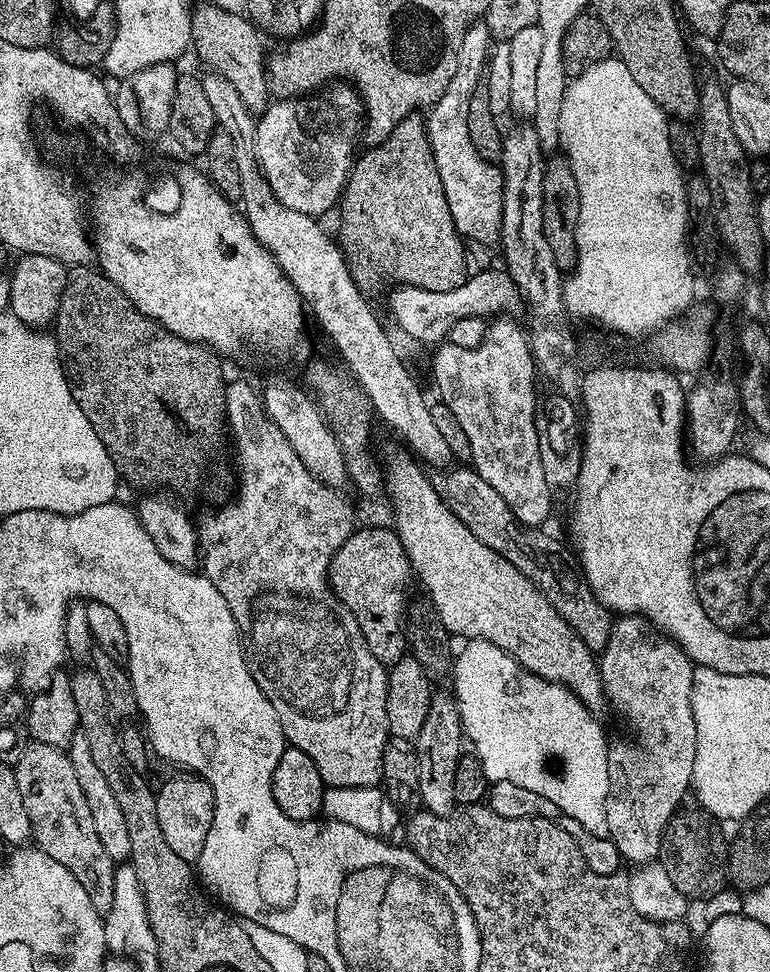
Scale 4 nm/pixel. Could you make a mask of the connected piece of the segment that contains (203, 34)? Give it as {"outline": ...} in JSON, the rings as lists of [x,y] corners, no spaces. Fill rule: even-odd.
{"outline":[[[204,2],[201,8],[193,7],[190,12],[192,20],[192,43],[200,60],[211,71],[217,72],[234,90],[238,90],[238,98],[253,114],[263,113],[270,103],[268,91],[268,73],[266,71],[266,51],[260,42],[261,33],[251,19],[244,14],[230,14],[230,10],[222,10],[211,2]]]}

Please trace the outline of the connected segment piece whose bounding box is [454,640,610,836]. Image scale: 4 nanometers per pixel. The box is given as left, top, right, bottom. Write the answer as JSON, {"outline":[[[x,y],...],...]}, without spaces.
{"outline":[[[468,640],[465,648],[459,649],[458,655],[454,660],[454,681],[456,680],[456,692],[454,699],[460,709],[460,723],[462,725],[463,735],[472,743],[471,751],[480,762],[480,770],[483,776],[490,782],[505,780],[506,782],[515,782],[518,786],[526,786],[526,790],[534,790],[534,794],[542,794],[542,798],[550,798],[558,810],[570,814],[574,822],[582,822],[586,830],[595,836],[608,835],[606,826],[606,798],[608,797],[608,750],[610,740],[604,737],[604,728],[595,720],[593,709],[587,708],[584,703],[576,697],[568,688],[563,688],[560,684],[555,684],[549,680],[543,680],[541,676],[536,676],[532,672],[527,672],[525,668],[520,667],[510,654],[506,654],[494,642],[485,640]]]}

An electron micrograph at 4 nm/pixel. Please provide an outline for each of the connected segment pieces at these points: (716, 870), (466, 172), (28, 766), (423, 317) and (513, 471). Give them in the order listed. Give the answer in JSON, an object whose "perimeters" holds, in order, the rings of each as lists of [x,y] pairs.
{"perimeters":[[[[703,810],[696,812],[677,811],[672,821],[666,826],[660,843],[658,863],[666,870],[670,882],[682,890],[689,900],[710,898],[718,894],[729,883],[728,859],[729,845],[726,836],[719,832],[717,821]]],[[[475,22],[468,25],[462,46],[458,50],[458,66],[454,70],[454,78],[450,78],[450,84],[446,86],[444,93],[431,105],[429,112],[432,113],[426,116],[426,135],[454,226],[465,241],[492,246],[500,238],[504,176],[493,161],[484,160],[478,150],[474,150],[474,142],[470,142],[470,134],[466,131],[468,103],[473,93],[481,87],[490,59],[488,40],[490,41],[490,33],[487,24]]],[[[29,743],[22,758],[18,758],[14,771],[18,794],[22,794],[22,806],[26,806],[26,814],[30,818],[35,847],[50,854],[54,862],[62,862],[62,866],[82,882],[96,909],[102,914],[107,912],[110,902],[114,902],[117,865],[98,839],[90,806],[86,806],[86,794],[82,794],[82,786],[74,774],[67,751],[49,744]]],[[[489,266],[485,272],[471,273],[462,286],[445,292],[431,292],[409,284],[393,287],[393,292],[388,296],[390,314],[406,335],[426,344],[443,341],[453,323],[464,317],[517,316],[524,310],[520,292],[516,283],[508,277],[507,271],[497,268]]],[[[496,318],[487,325],[487,332],[481,342],[473,348],[467,349],[464,346],[456,346],[449,342],[444,342],[436,349],[437,352],[432,356],[432,380],[436,383],[436,392],[439,403],[445,404],[450,410],[450,414],[454,414],[454,418],[458,418],[458,422],[462,425],[462,431],[466,433],[466,438],[470,442],[470,450],[472,458],[471,467],[475,468],[476,473],[482,478],[486,478],[486,482],[490,482],[490,486],[494,486],[494,490],[498,490],[498,494],[506,502],[506,506],[510,506],[510,510],[514,514],[514,518],[525,526],[543,525],[543,520],[552,512],[552,499],[554,493],[552,487],[546,482],[546,474],[542,470],[542,458],[538,454],[538,430],[536,429],[536,414],[538,411],[538,403],[536,404],[536,380],[538,384],[538,373],[536,371],[536,363],[532,360],[532,351],[528,345],[528,336],[514,324],[510,318]]]]}

